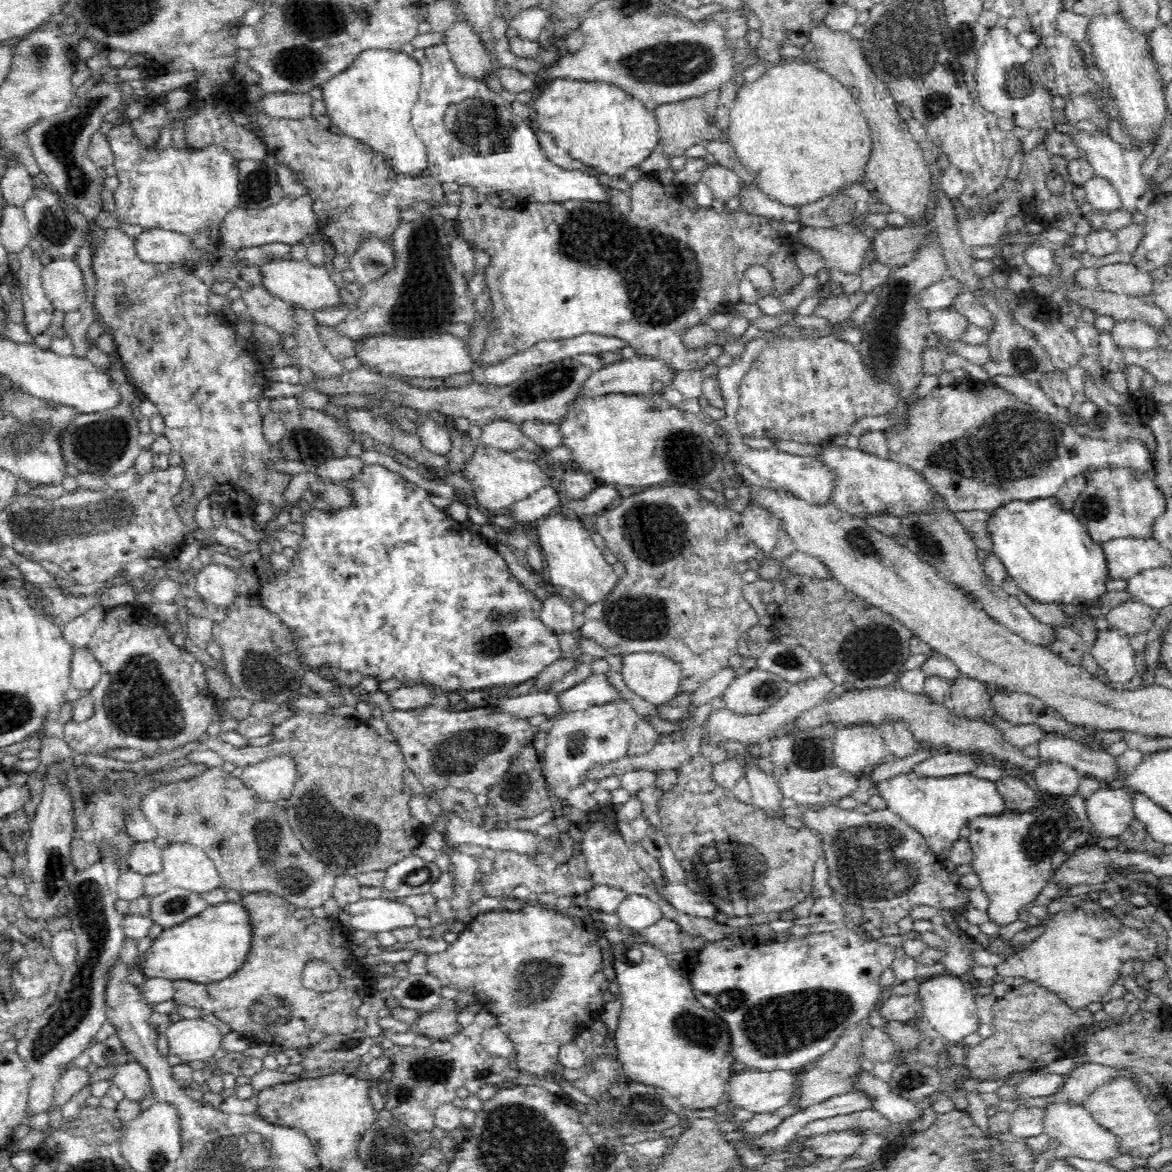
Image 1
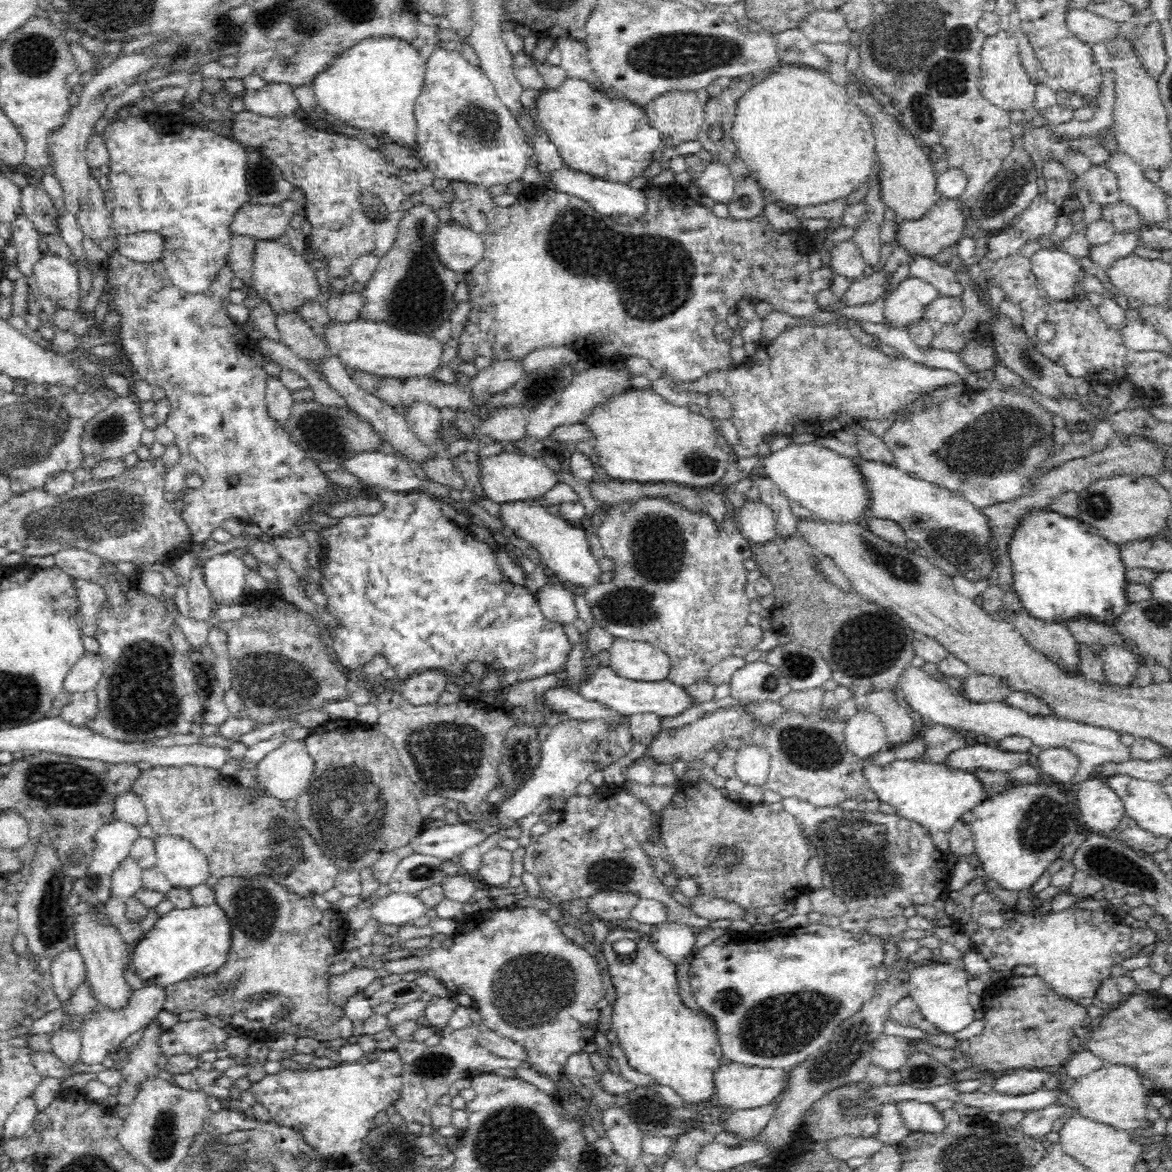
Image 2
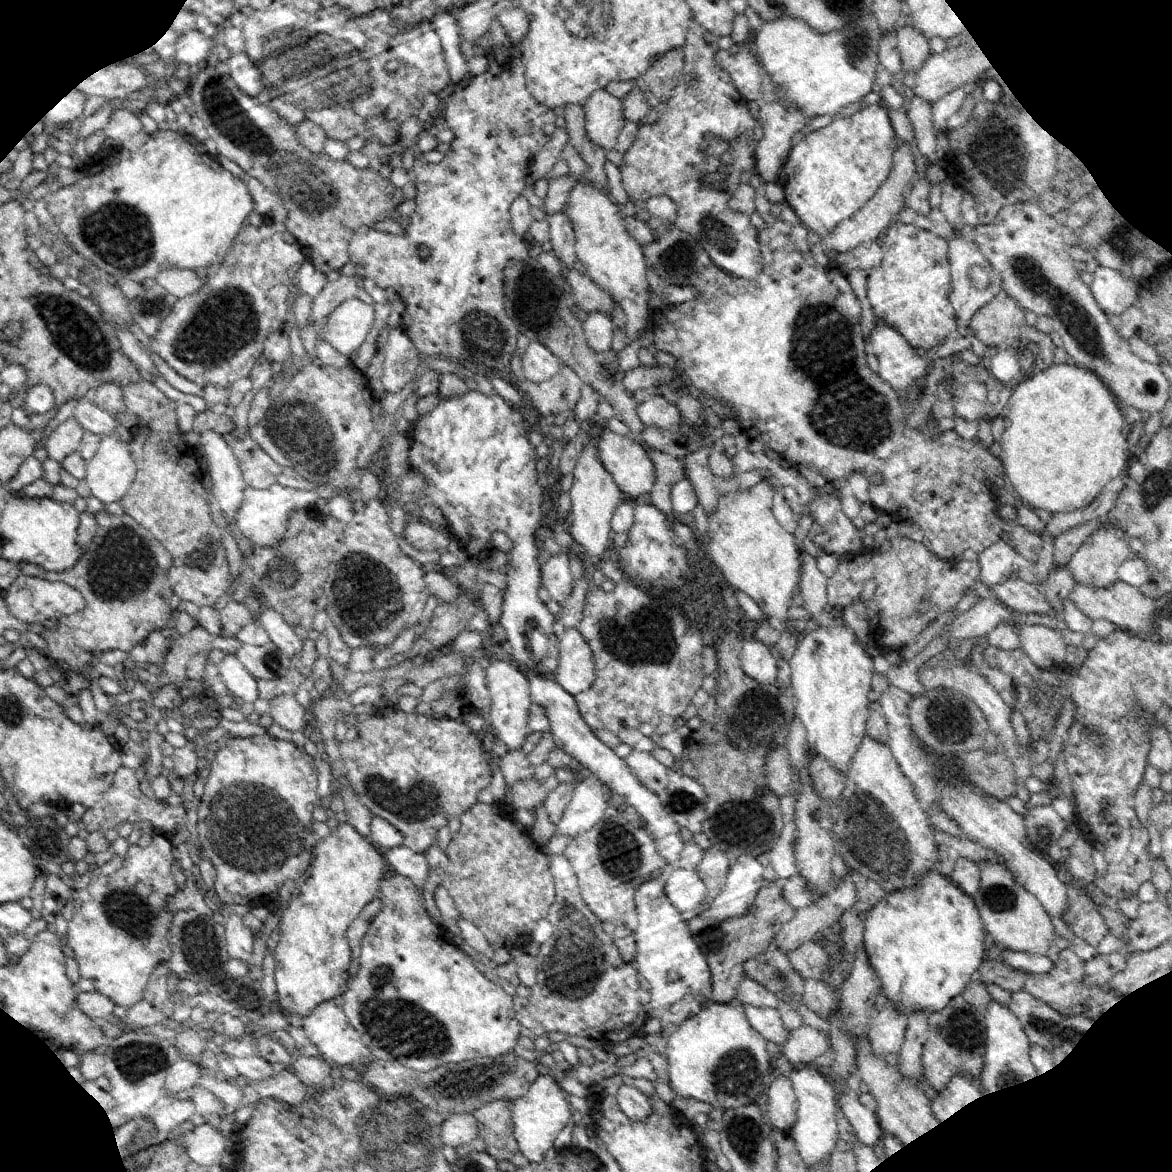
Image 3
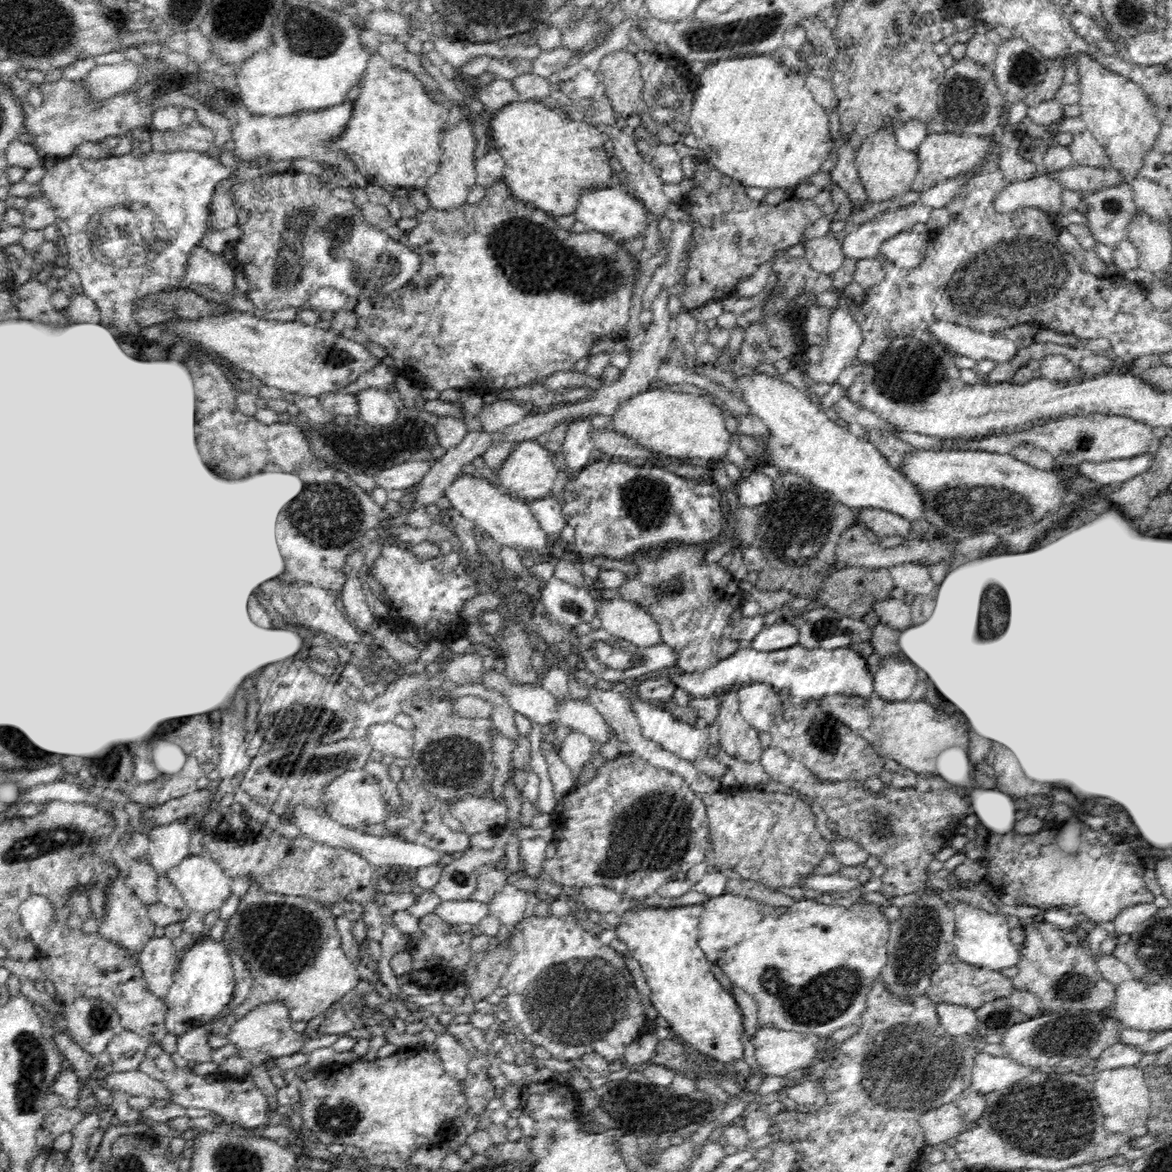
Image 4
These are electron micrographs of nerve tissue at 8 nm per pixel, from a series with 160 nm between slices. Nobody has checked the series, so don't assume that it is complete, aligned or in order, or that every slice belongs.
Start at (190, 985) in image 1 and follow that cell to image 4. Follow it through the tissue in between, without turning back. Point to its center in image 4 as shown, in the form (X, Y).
(294, 952)

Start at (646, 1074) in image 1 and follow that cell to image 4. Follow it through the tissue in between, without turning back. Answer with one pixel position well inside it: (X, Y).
(703, 1015)

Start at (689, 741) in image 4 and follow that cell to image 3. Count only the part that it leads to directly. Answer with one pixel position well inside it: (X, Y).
(507, 685)

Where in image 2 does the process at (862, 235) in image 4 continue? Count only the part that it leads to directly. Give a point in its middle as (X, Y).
(861, 293)

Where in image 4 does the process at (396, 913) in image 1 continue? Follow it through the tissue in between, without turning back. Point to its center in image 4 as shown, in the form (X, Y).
(453, 913)

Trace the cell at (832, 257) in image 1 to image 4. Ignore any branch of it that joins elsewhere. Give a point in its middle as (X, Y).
(826, 254)

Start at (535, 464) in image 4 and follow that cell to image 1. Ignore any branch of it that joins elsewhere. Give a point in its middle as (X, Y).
(498, 481)

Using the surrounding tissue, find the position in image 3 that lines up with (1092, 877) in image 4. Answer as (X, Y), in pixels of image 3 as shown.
(660, 1165)

